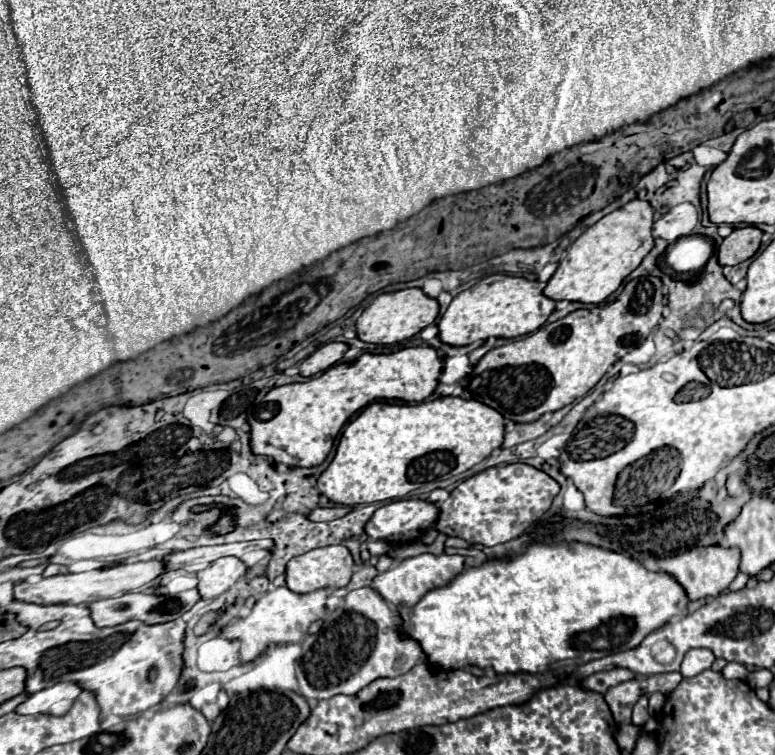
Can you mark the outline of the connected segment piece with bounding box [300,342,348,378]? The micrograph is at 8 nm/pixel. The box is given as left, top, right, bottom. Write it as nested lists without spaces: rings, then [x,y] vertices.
[[[328,342],[324,346],[320,346],[312,356],[308,356],[302,364],[300,364],[300,376],[316,376],[328,368],[332,368],[334,364],[338,364],[344,356],[344,352],[348,350],[348,344],[342,342]]]

